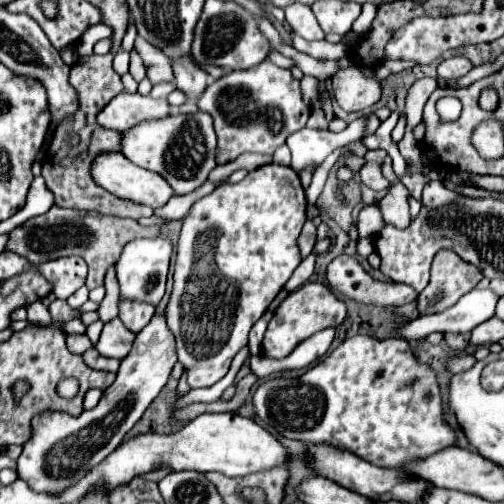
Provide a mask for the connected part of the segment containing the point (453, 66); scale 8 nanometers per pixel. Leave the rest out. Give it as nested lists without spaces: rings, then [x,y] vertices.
[[[453,56],[453,58],[443,60],[437,66],[437,76],[445,78],[445,80],[453,80],[453,78],[465,76],[471,68],[473,68],[473,64],[471,64],[471,60],[467,56]]]

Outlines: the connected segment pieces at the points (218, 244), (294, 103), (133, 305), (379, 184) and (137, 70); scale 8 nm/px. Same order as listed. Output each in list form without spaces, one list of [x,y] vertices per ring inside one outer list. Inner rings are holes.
[[[265,164],[249,172],[237,184],[221,184],[209,196],[197,200],[187,218],[183,220],[177,262],[173,274],[173,290],[165,308],[165,318],[171,334],[175,336],[179,362],[185,366],[189,388],[209,388],[219,382],[233,356],[247,346],[251,326],[263,316],[267,306],[285,286],[293,270],[301,262],[297,238],[307,220],[307,200],[301,180],[295,170],[281,164]],[[213,254],[215,274],[209,272],[209,256]]]
[[[265,60],[249,70],[227,72],[207,86],[197,106],[209,112],[215,120],[217,164],[233,162],[243,152],[273,154],[289,134],[307,124],[311,112],[311,108],[303,102],[299,80],[295,80],[289,70],[275,66],[271,60]]]
[[[119,300],[119,318],[131,332],[141,332],[153,318],[155,306],[147,302],[131,302],[131,300]]]
[[[377,149],[367,152],[365,160],[367,164],[361,168],[361,180],[365,186],[369,186],[371,190],[386,190],[390,186],[390,182],[383,178],[381,174],[381,164],[377,160],[385,158],[387,153],[384,150]]]
[[[135,50],[131,52],[131,68],[129,68],[129,74],[131,74],[137,82],[141,82],[141,80],[147,76],[147,72],[145,72],[145,64],[143,64],[141,56],[139,56]]]

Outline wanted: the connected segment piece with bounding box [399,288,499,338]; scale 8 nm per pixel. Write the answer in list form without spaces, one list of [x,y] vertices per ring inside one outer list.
[[[475,288],[449,310],[433,316],[419,316],[407,322],[403,328],[399,328],[399,334],[405,338],[423,338],[431,332],[463,334],[489,320],[495,314],[497,302],[499,296],[495,292]]]

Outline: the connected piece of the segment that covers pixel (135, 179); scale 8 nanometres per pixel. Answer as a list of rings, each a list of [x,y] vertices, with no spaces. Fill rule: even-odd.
[[[115,150],[95,156],[95,160],[91,162],[91,176],[93,176],[95,184],[105,188],[107,192],[111,192],[119,198],[133,200],[137,204],[151,206],[151,208],[161,208],[173,196],[171,186],[167,186],[167,182],[159,174],[155,174],[151,170],[145,170],[145,168],[139,168],[137,164],[133,164],[121,152],[115,152]]]

